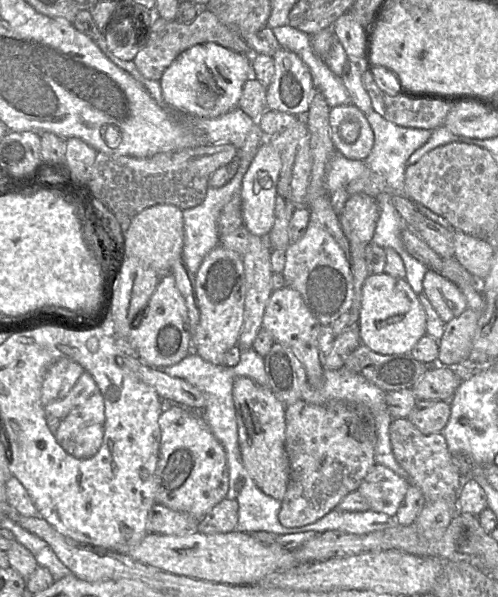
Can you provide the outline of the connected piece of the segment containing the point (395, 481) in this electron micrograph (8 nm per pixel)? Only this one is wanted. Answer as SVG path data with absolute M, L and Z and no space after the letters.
M375 465L357 492L366 499L371 511L395 518L410 485L411 482L401 478L389 468Z

